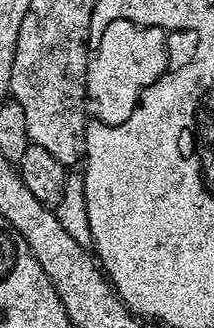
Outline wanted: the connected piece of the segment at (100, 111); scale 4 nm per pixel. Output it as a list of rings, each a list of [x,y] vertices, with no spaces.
[[[144,25],[109,27],[105,37],[93,46],[93,61],[99,64],[99,81],[103,86],[99,89],[99,102],[92,104],[89,109],[90,116],[97,118],[97,123],[101,127],[111,127],[121,123],[133,107],[133,101],[137,100],[137,91],[143,87],[147,81],[155,81],[165,67],[165,43],[167,37],[163,37],[163,31],[149,31],[149,27]]]

